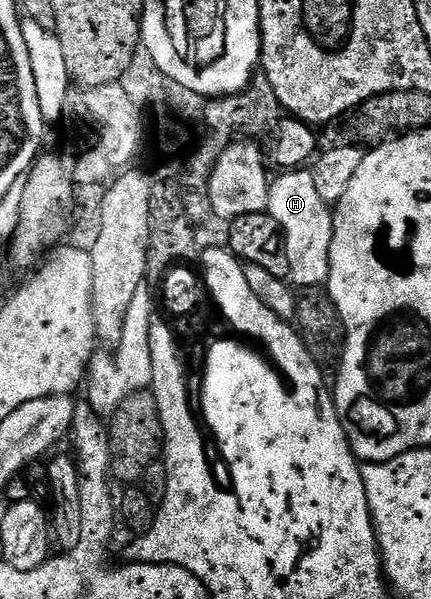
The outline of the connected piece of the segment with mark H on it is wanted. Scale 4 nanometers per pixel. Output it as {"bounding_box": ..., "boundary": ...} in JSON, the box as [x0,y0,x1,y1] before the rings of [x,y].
{"bounding_box":[266,167,334,287],"boundary":[[[306,167],[295,168],[295,173],[286,173],[279,181],[275,180],[271,184],[266,207],[270,217],[276,219],[276,223],[282,228],[286,239],[289,280],[298,287],[325,286],[330,280],[334,218],[328,208],[328,202],[320,199],[320,191],[316,191],[313,172],[304,168]]]}

